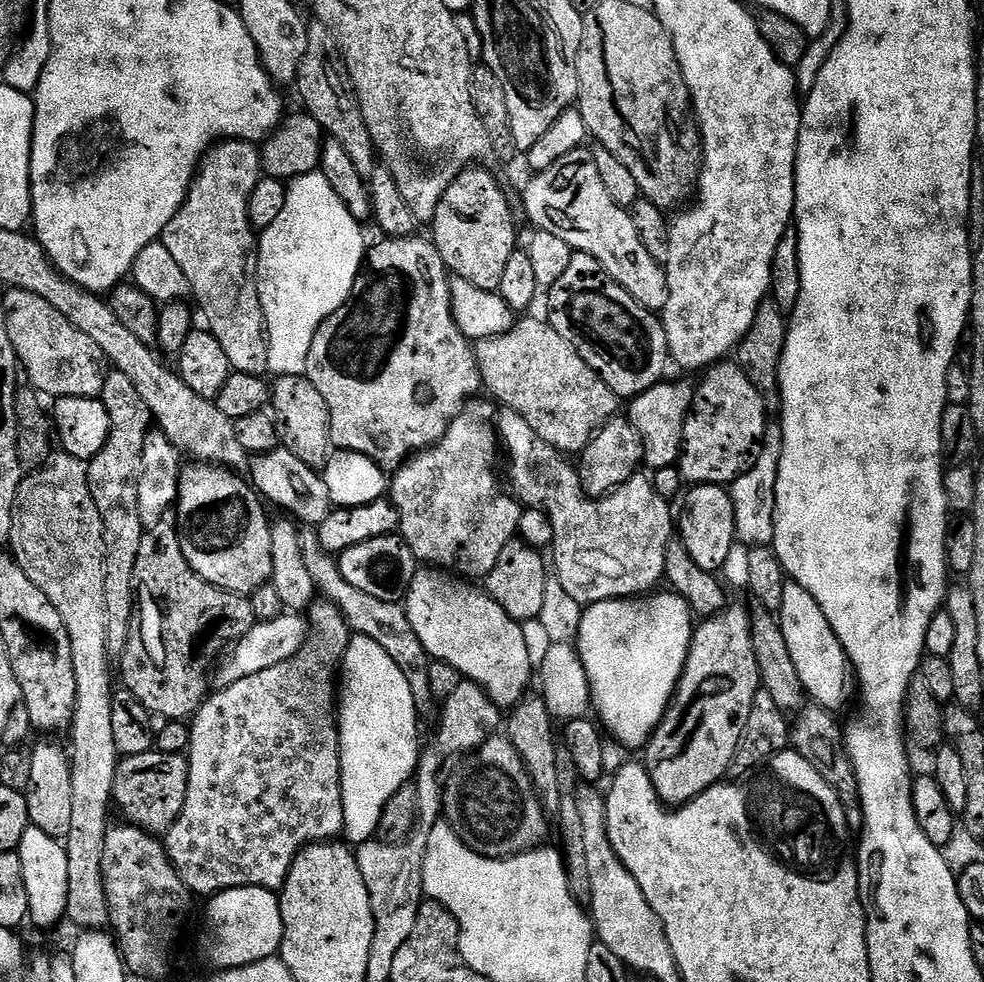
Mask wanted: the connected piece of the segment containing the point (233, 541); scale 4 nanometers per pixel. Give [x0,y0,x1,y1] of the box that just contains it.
[174,462,272,597]

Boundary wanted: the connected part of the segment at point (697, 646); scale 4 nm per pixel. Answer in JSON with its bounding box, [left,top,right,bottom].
[642,606,761,806]

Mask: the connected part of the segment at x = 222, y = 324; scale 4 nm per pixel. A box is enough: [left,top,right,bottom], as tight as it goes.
[162,140,268,376]

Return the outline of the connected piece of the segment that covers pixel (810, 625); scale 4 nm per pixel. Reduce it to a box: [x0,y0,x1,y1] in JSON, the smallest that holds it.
[778,583,850,710]

